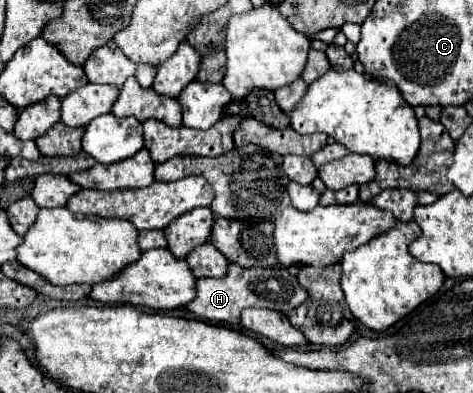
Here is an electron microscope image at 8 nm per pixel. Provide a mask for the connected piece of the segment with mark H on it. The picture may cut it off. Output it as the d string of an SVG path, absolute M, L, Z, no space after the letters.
M229 263L227 275L221 279L203 277L197 279L197 297L185 305L193 315L205 321L217 321L221 325L239 325L239 313L245 307L267 307L277 311L287 311L291 307L297 307L307 297L307 291L299 287L297 279L289 275L287 269L269 267L269 269L243 269L235 263Z

